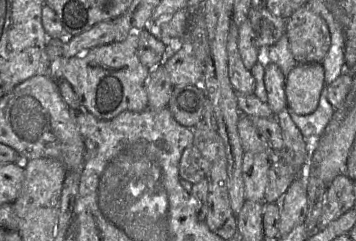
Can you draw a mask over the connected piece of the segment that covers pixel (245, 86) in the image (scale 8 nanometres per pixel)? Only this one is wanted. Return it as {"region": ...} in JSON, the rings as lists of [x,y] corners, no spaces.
{"region":[[[232,23],[227,37],[228,70],[230,82],[237,94],[253,94],[255,91],[255,78],[251,69],[244,65],[239,48],[239,27]]]}

